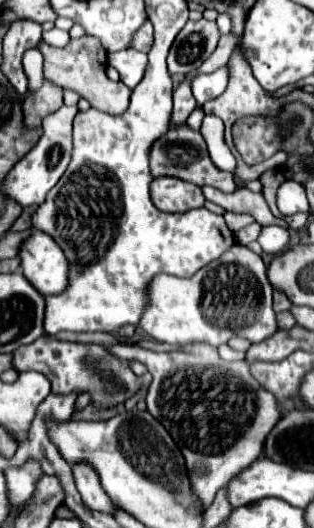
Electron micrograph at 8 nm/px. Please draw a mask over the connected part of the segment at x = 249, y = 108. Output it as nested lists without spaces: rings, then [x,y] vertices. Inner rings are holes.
[[[233,52],[231,60],[229,60],[229,72],[231,72],[231,78],[229,78],[227,90],[221,96],[217,96],[215,100],[205,102],[203,110],[205,110],[205,114],[213,114],[213,116],[217,116],[217,118],[223,120],[223,124],[225,124],[225,142],[227,142],[227,146],[231,150],[235,150],[233,142],[231,142],[231,126],[235,124],[235,120],[239,120],[243,116],[279,116],[279,110],[283,108],[283,98],[267,102],[267,92],[253,78],[251,68],[245,62],[245,58],[241,56],[241,52],[239,54]]]

